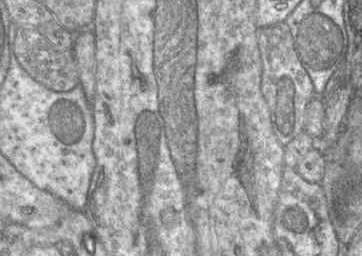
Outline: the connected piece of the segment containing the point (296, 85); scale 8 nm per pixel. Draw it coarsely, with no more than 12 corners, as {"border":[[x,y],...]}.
{"border":[[285,22],[257,28],[261,93],[285,147],[315,96]]}

